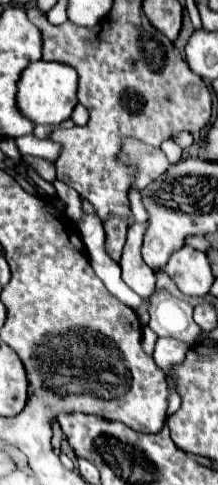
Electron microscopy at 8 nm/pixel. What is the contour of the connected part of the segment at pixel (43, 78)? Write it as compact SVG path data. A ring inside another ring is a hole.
M31 62L17 82L17 104L25 118L33 124L59 124L67 120L77 106L77 72L61 62Z

